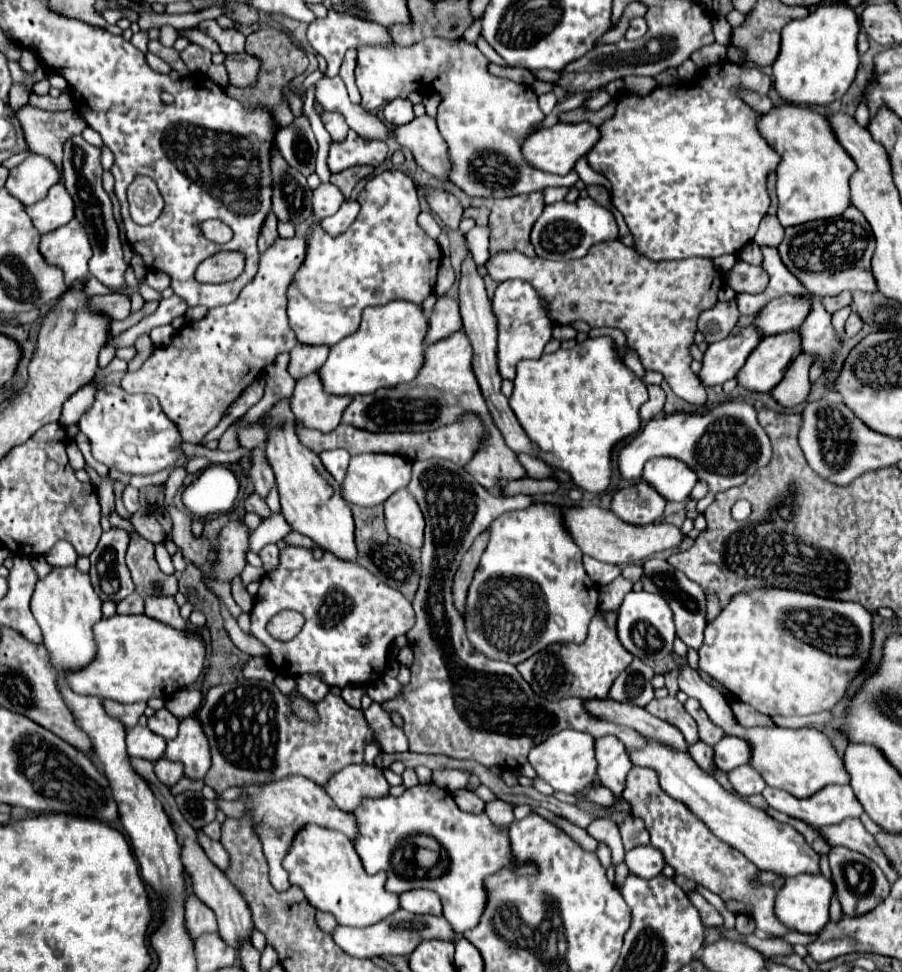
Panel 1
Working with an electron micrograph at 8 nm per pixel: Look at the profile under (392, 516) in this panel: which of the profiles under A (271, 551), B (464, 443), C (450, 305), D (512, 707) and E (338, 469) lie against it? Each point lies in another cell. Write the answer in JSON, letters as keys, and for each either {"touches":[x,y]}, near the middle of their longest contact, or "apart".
{"A":"apart","B":"apart","C":"apart","D":{"touches":[421,512]},"E":"apart"}

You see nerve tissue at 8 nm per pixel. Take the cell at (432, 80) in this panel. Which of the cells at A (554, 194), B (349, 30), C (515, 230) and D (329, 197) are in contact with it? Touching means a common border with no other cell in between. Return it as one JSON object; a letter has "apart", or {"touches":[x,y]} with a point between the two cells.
{"A":{"touches":[556,186]},"B":{"touches":[375,44]},"C":{"touches":[515,195]},"D":"apart"}

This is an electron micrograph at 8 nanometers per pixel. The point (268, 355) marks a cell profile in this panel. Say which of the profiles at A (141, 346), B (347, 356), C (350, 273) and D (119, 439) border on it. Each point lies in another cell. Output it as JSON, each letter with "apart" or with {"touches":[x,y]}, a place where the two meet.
{"A":{"touches":[143,361]},"B":"apart","C":{"touches":[287,291]},"D":{"touches":[160,407]}}

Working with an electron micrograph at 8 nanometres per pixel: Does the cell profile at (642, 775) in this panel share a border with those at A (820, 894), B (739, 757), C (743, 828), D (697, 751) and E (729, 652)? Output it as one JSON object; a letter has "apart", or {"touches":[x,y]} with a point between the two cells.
{"A":{"touches":[777,916]},"B":"apart","C":{"touches":[698,817]},"D":"apart","E":"apart"}

